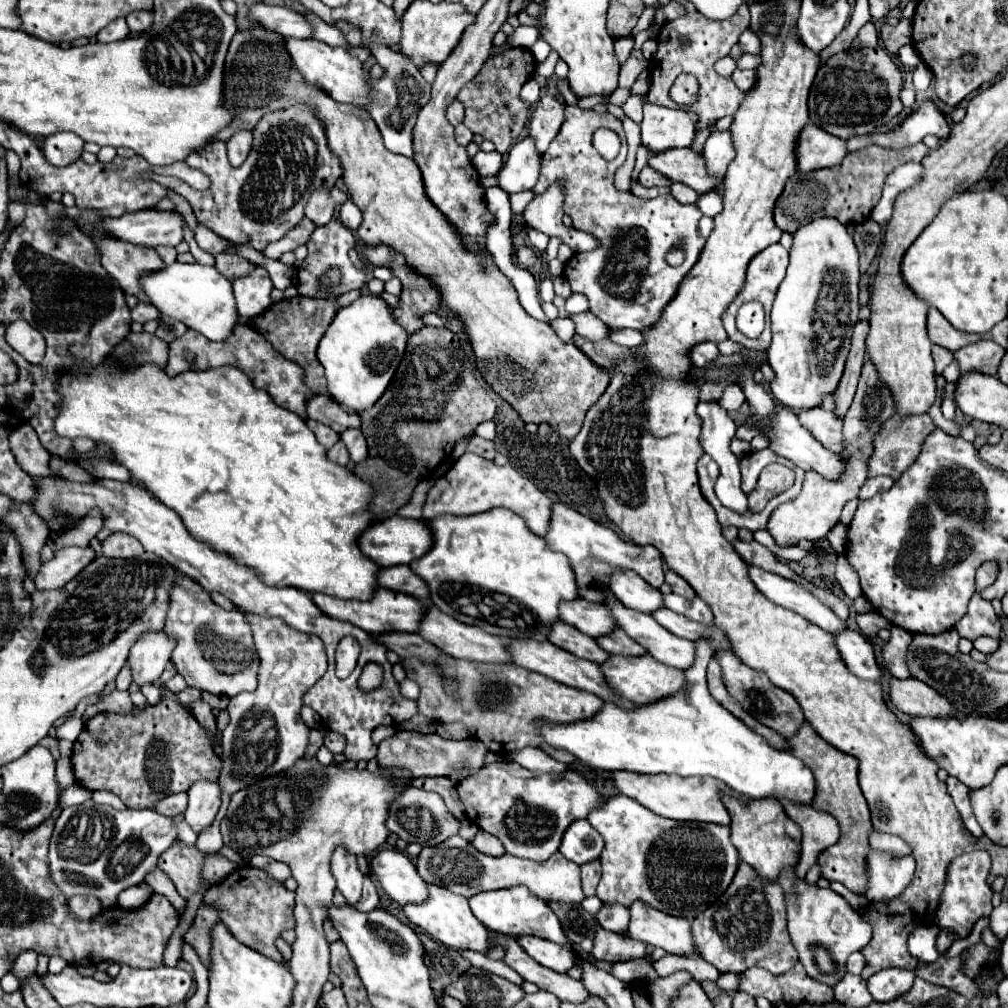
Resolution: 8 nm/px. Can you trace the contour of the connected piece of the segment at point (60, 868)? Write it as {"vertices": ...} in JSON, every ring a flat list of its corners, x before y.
{"vertices":[[93,801,67,807,55,821,51,837,51,877,67,897,95,895,103,907,113,907,123,889,145,881,145,875,155,869,159,855,173,845,175,837,171,817,161,817,155,811,115,811]]}

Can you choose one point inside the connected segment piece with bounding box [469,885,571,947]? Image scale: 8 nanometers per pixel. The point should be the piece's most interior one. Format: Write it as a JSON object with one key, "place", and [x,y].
{"place":[515,911]}

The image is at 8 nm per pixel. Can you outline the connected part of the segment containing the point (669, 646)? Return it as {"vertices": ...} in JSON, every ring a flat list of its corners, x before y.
{"vertices":[[603,587,603,591,609,595,607,607,609,607,609,611,613,611,613,617,617,619,619,627,621,627,631,639,635,639,639,645,645,645,645,649,649,651,649,655,653,655,657,661,661,661,661,663,665,663,665,665,669,665,669,667,681,669,681,671,685,671,685,669,689,669,689,667,693,665,693,661,695,661,695,643,693,643,693,641,685,641,685,639,681,639,681,637,675,637,675,635,669,633,665,627,661,627,651,615,641,615,639,611,633,611,633,609,629,609,629,607,625,607,621,601,617,601,617,599,613,597,613,593,611,593,607,587]]}

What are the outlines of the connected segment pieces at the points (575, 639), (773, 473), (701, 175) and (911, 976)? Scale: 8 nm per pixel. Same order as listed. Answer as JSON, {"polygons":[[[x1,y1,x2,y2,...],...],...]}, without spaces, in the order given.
{"polygons":[[[563,621,553,623,551,631,549,631,549,641,581,659,593,661,593,663,605,663,609,659,609,653,603,651,593,637,581,633,579,629,575,629,573,625,567,625]],[[779,463,767,465,759,475,757,487,747,495,749,509,761,511,769,499,773,499,781,491,789,489,793,485,793,479,795,479,795,473,791,469,787,469,785,465,779,465]],[[673,149,665,151,665,155,649,155,649,165,671,181,679,181,695,189,699,195,719,189,723,183,721,179,709,175,703,155,693,149]],[[885,969,869,979,869,993,873,995,875,1001,889,1003,905,995,913,987,913,981,915,981,915,970]]]}

